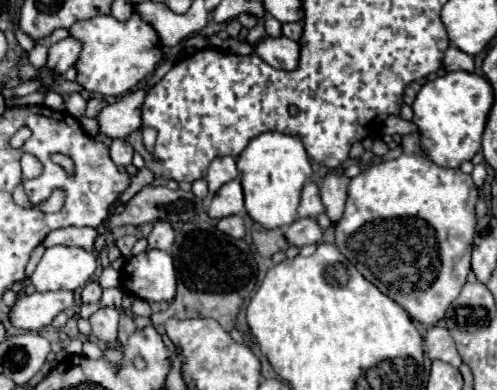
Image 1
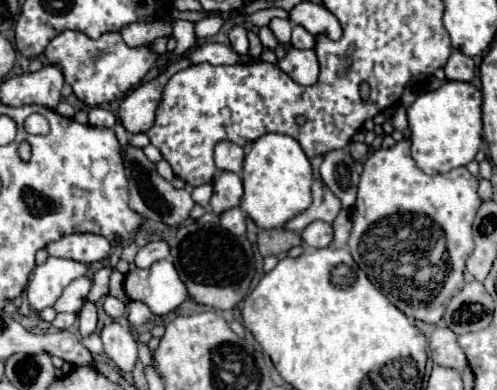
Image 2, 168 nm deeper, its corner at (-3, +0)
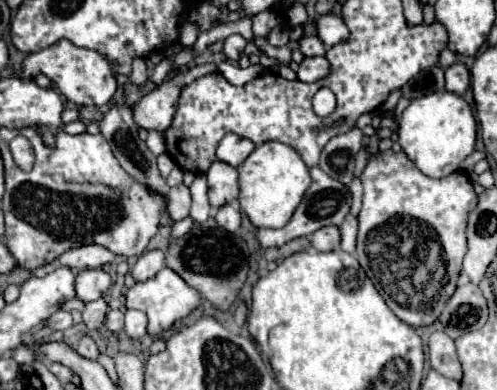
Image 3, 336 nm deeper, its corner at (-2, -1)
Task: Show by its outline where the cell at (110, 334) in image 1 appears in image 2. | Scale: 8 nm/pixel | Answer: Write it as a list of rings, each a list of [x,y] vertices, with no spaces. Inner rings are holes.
[[[119,322],[105,324],[101,328],[101,340],[105,346],[105,354],[125,372],[131,372],[137,362],[137,344],[131,338],[129,328]]]

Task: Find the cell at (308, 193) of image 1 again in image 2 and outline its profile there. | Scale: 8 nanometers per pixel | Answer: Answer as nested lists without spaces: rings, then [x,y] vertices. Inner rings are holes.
[[[315,180],[313,182],[313,202],[311,202],[311,206],[305,212],[291,218],[285,224],[285,228],[293,230],[293,232],[299,232],[299,230],[303,230],[307,224],[311,224],[315,220],[333,222],[335,216],[339,214],[339,210],[341,210],[339,198],[321,180]]]

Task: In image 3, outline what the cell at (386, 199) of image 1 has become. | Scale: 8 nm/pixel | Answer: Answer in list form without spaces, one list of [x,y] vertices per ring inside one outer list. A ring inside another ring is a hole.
[[[394,151],[372,155],[360,175],[360,181],[364,195],[362,211],[358,215],[360,229],[356,257],[386,305],[400,321],[412,327],[432,325],[456,289],[456,279],[466,255],[466,221],[476,205],[474,187],[466,173],[452,173],[442,179],[430,179],[422,175],[404,153]]]

